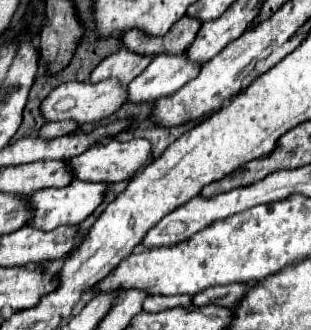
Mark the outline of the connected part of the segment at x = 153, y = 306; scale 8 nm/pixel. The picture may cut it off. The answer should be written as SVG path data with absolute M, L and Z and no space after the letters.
M149 296L143 302L143 310L145 312L161 312L165 308L189 306L189 304L191 304L191 296Z

